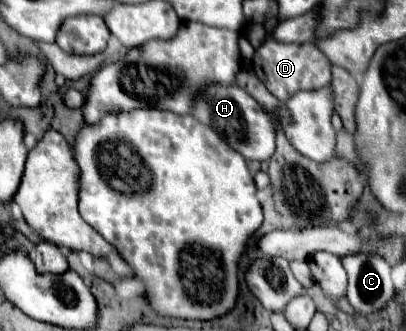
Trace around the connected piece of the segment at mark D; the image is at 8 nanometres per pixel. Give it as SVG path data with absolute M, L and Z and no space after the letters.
M268 39L254 55L254 65L262 69L260 79L268 87L268 91L280 101L288 101L294 93L304 89L318 89L330 83L330 61L314 43L306 45L294 45L294 43L280 43L274 39Z

